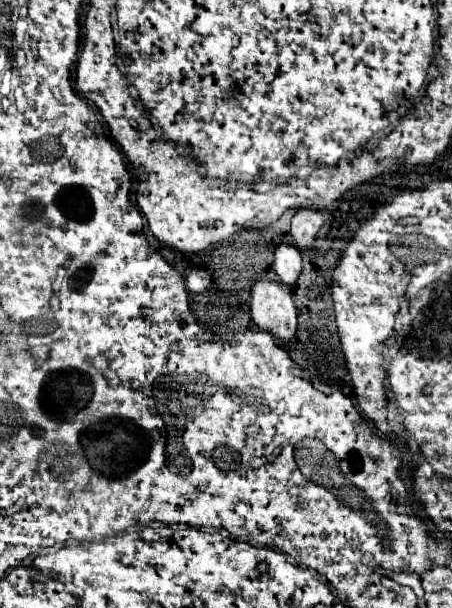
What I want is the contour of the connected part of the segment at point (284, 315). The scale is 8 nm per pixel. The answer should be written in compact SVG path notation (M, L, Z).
M259 280L251 288L251 318L275 338L289 342L297 332L297 308L291 294L277 280Z

